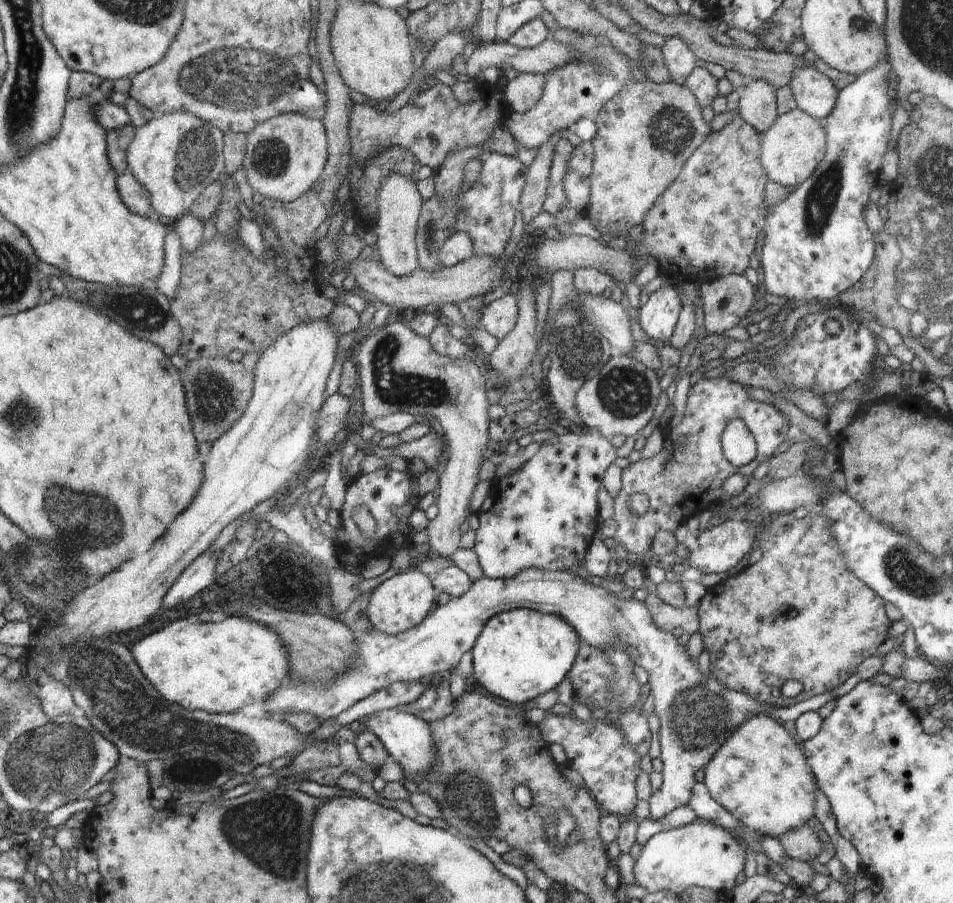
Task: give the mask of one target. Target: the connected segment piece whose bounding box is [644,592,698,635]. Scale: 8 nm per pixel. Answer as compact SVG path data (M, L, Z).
M648 593L644 604L651 612L652 618L663 631L672 632L675 628L682 628L683 632L692 632L698 630L698 614L696 606L689 607L685 605L681 608L675 608L662 601L657 593Z

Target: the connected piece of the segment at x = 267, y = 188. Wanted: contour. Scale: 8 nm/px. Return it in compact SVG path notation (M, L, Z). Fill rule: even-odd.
M284 113L265 120L247 134L247 147L241 167L254 193L257 192L264 199L291 203L308 192L322 176L328 155L327 134L321 120L308 118L302 113Z

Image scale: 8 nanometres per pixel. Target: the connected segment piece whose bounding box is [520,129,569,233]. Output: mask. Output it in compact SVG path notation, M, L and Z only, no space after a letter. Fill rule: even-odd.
M569 129L558 131L543 145L540 145L537 148L536 158L527 168L526 182L520 197L520 211L523 214L524 230L526 232L531 233L530 222L540 212L543 212L555 146L558 140L567 138L568 131Z

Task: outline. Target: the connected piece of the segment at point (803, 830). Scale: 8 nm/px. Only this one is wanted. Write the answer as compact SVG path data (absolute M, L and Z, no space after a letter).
M809 824L786 831L778 840L790 859L796 859L809 865L815 859L818 860L818 855L824 846L816 831L811 829Z

